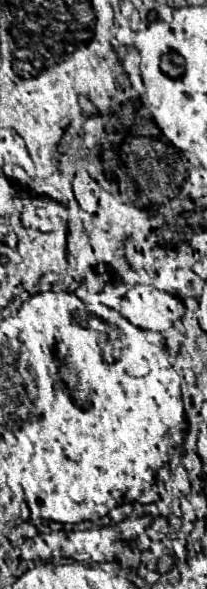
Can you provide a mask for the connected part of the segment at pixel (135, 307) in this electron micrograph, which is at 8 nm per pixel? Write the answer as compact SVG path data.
M141 281L123 295L109 295L111 293L107 291L103 303L119 311L119 315L123 315L133 327L161 331L165 325L181 319L185 311L185 305L177 293L161 291L153 285L153 281Z

